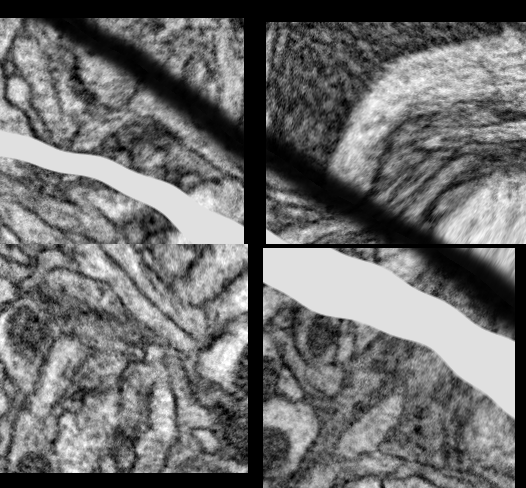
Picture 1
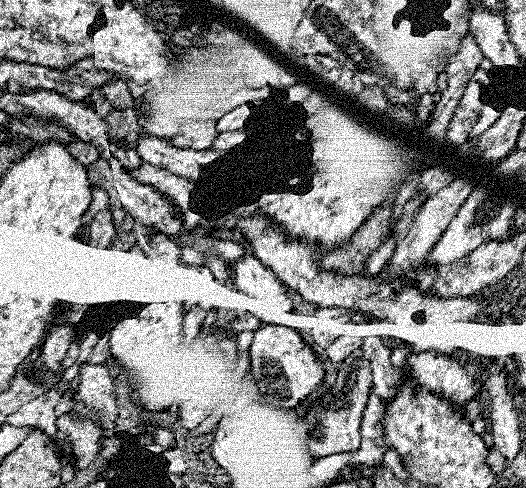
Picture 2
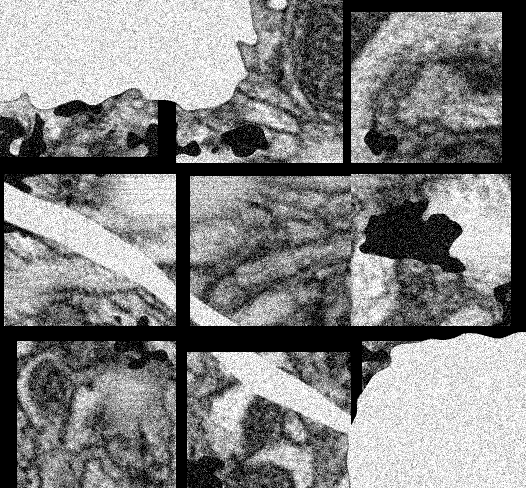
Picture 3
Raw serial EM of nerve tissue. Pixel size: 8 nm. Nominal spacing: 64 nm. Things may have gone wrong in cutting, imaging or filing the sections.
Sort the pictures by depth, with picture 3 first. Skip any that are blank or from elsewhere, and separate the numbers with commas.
3, 1, 2

